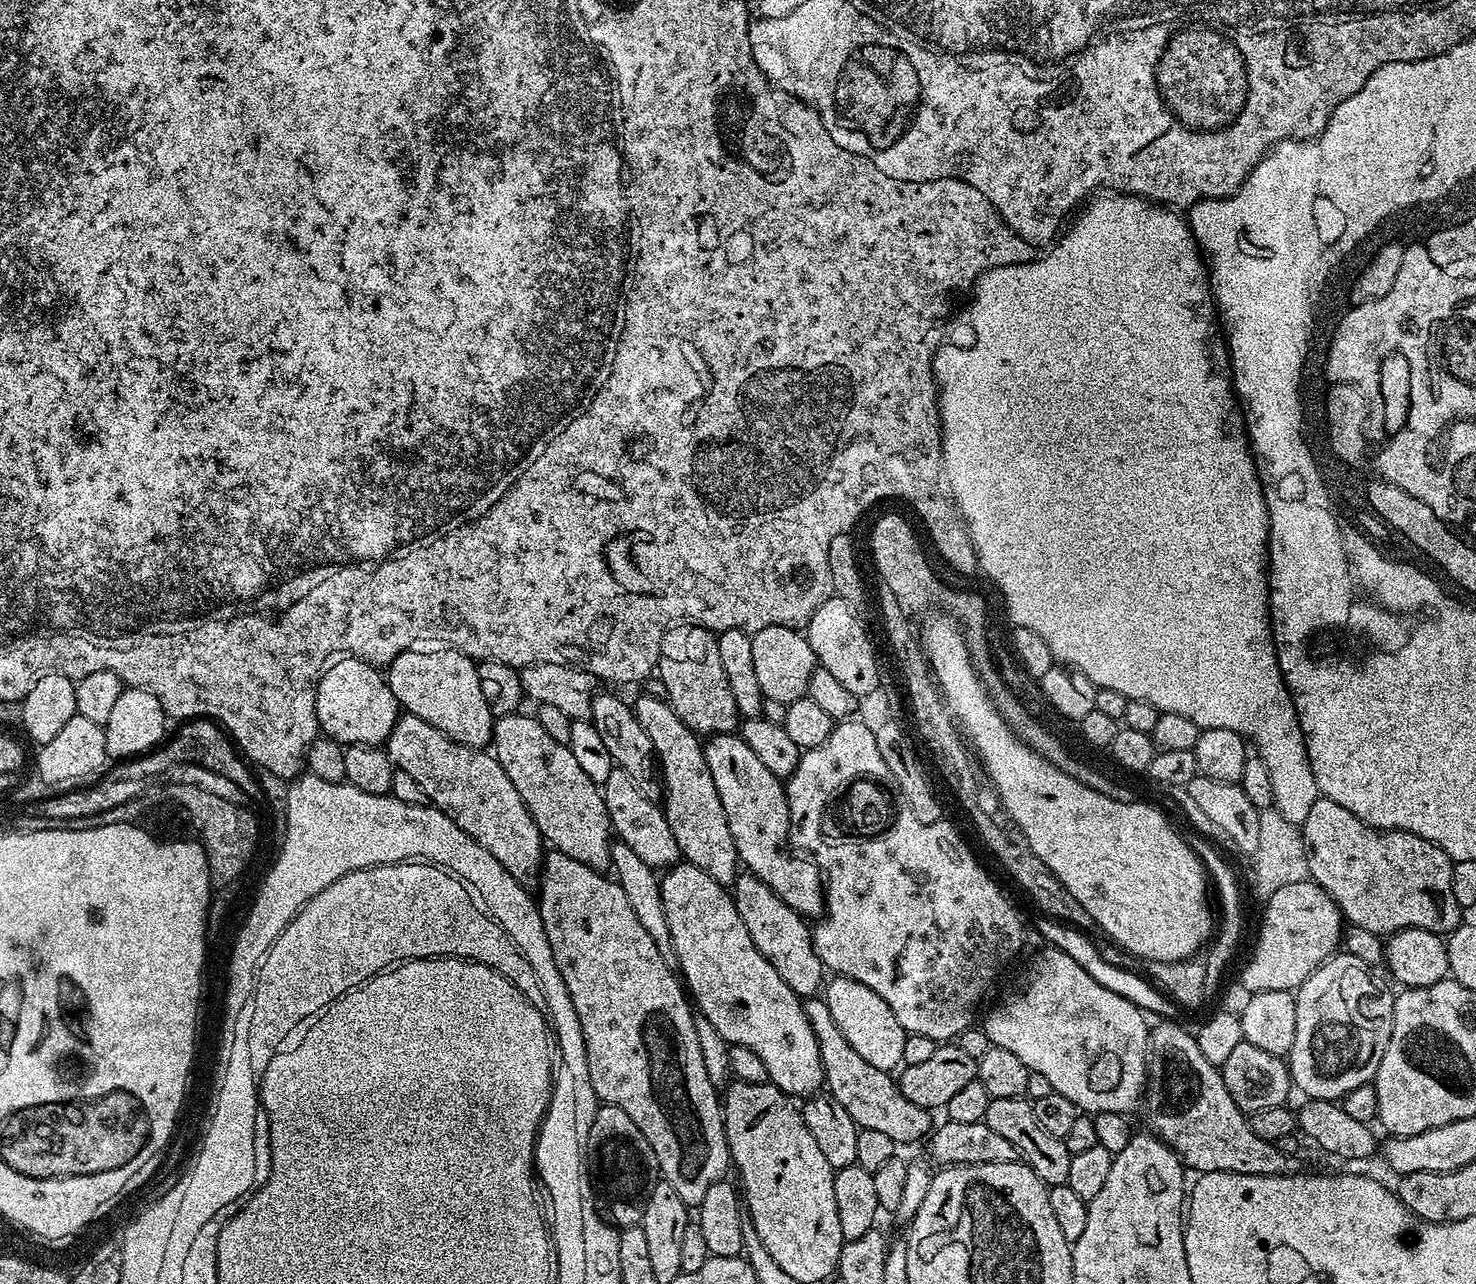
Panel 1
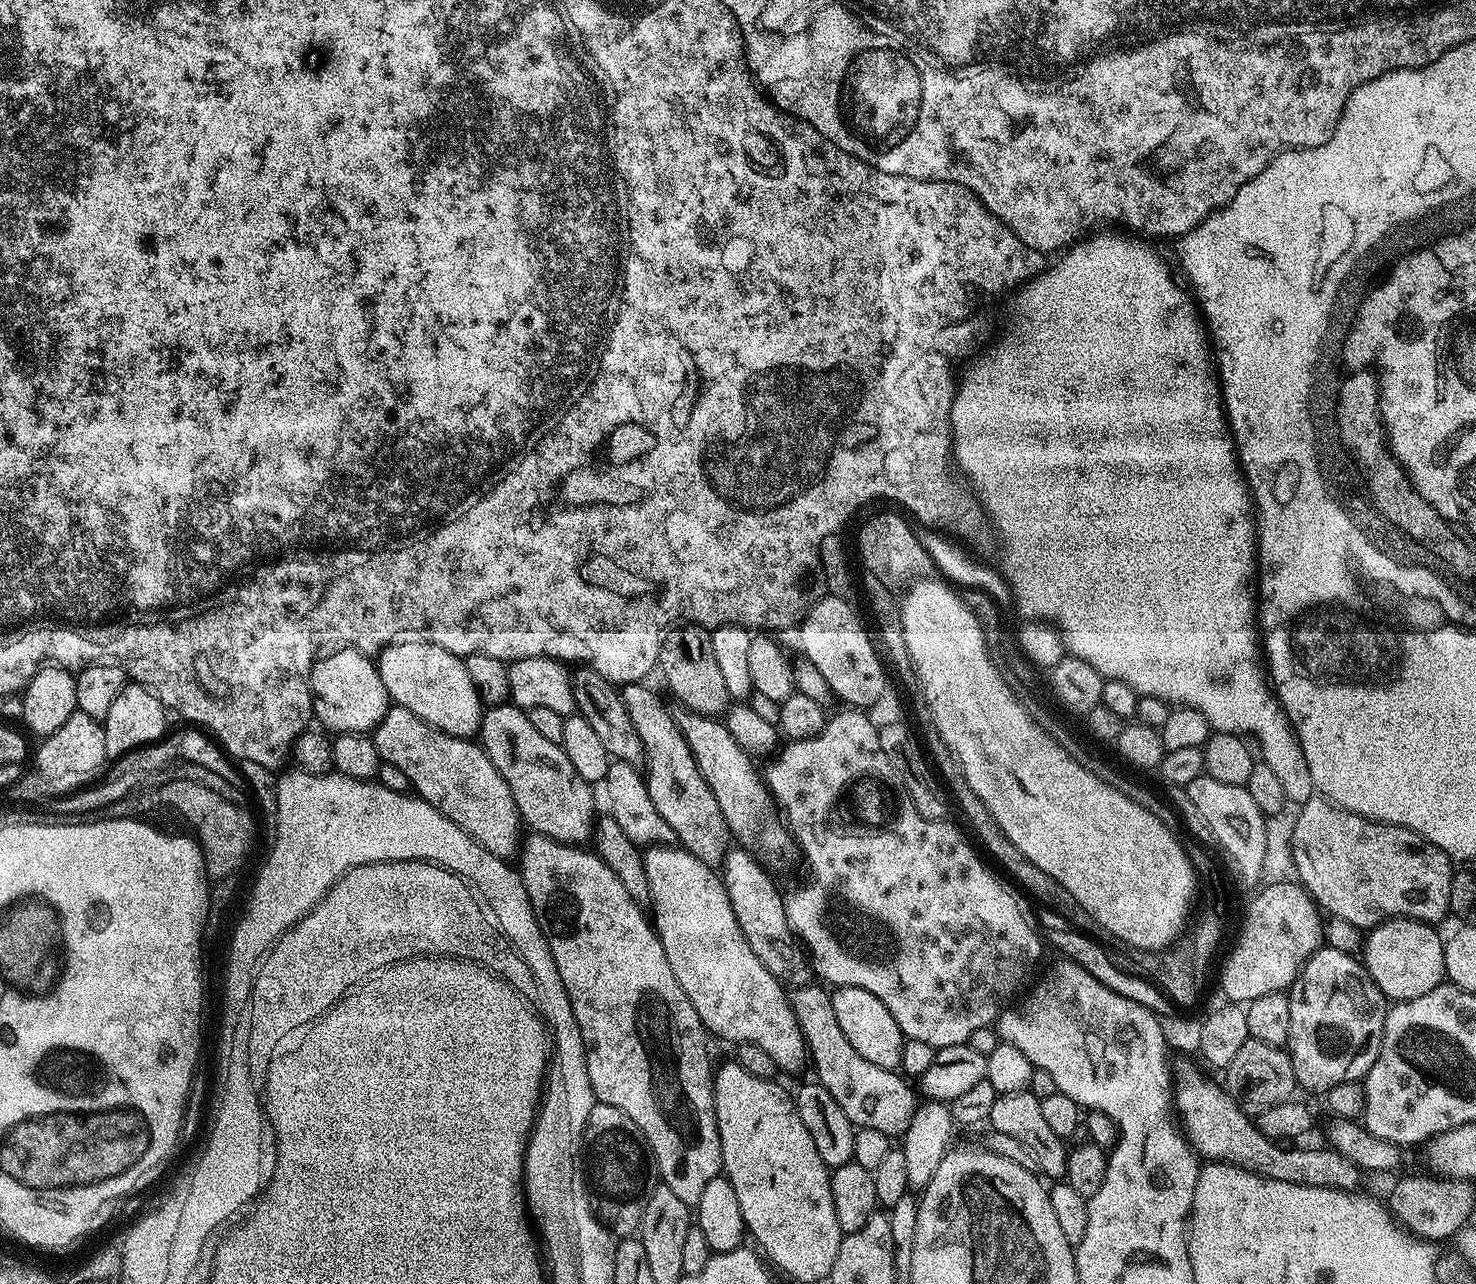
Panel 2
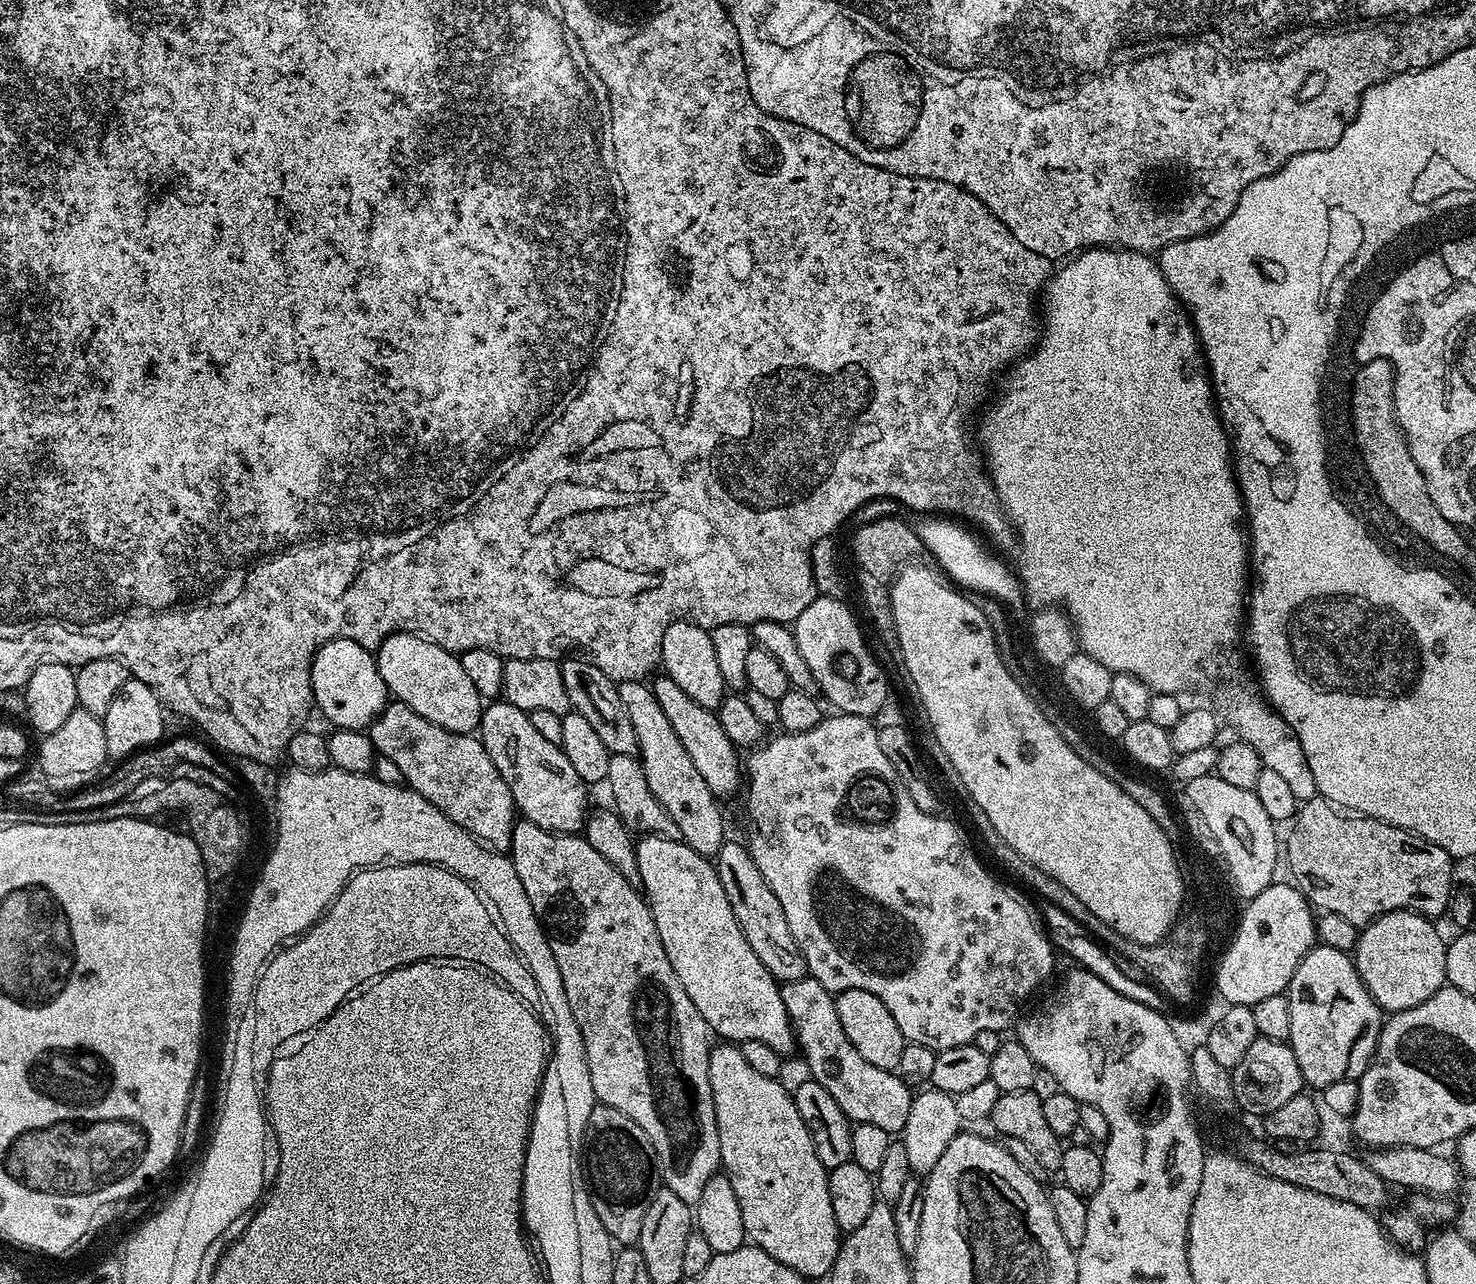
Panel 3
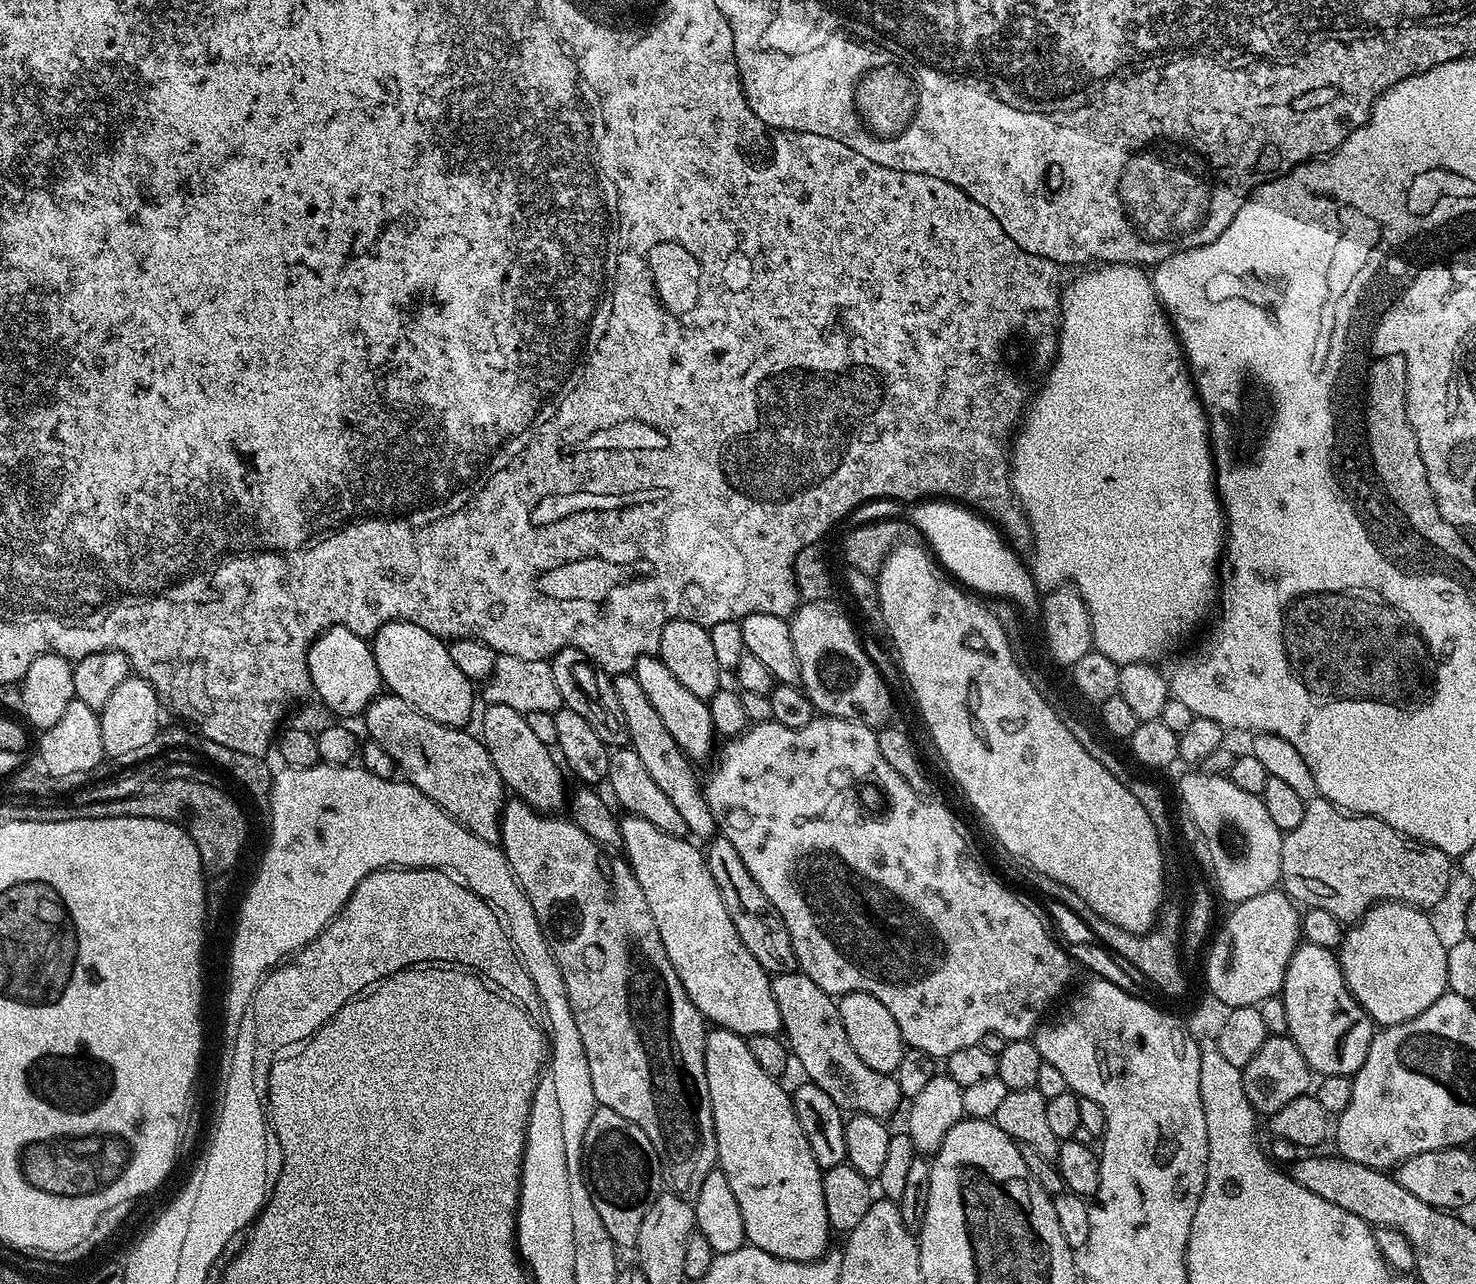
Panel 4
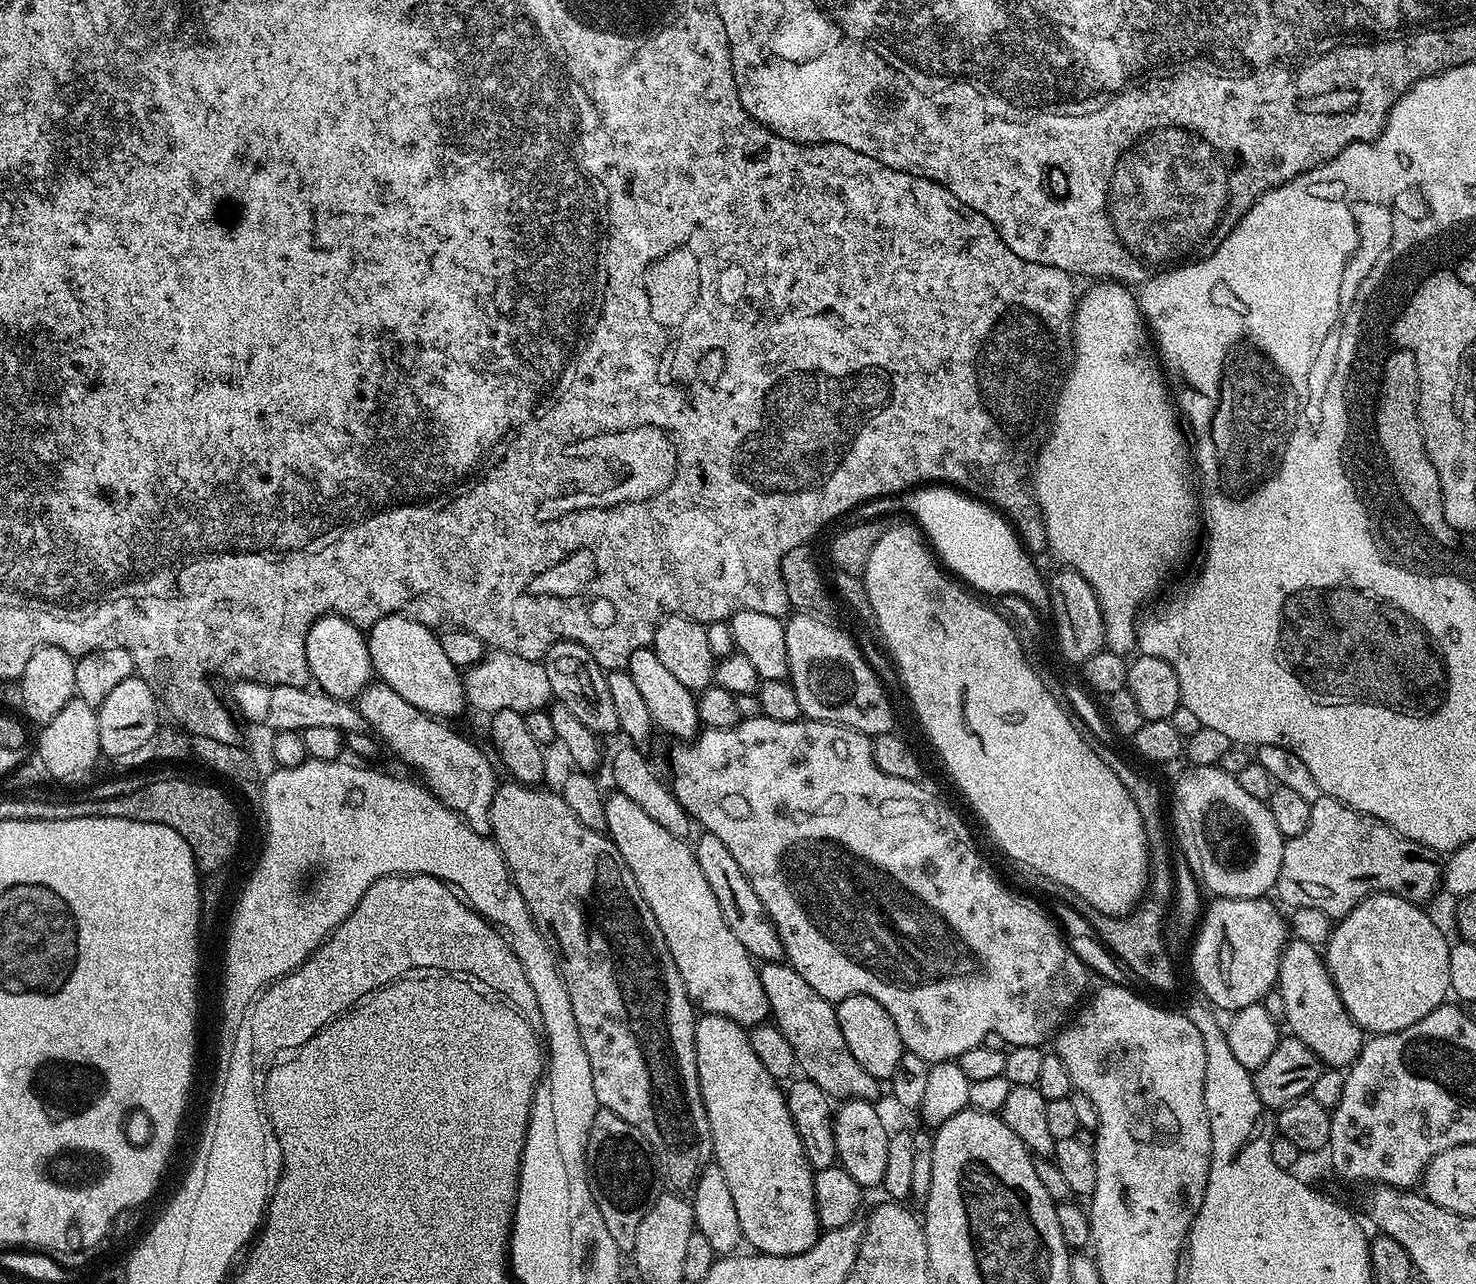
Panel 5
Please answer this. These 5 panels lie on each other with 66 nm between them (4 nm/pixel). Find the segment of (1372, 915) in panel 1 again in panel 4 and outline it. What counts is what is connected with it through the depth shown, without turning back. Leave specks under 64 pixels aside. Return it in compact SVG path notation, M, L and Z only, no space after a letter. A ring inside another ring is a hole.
M1317 794L1304 805L1302 822L1283 833L1280 884L1297 905L1330 910L1341 922L1356 922L1374 904L1395 902L1431 910L1447 892L1454 871L1453 857L1411 836L1404 836L1373 816L1345 812Z

